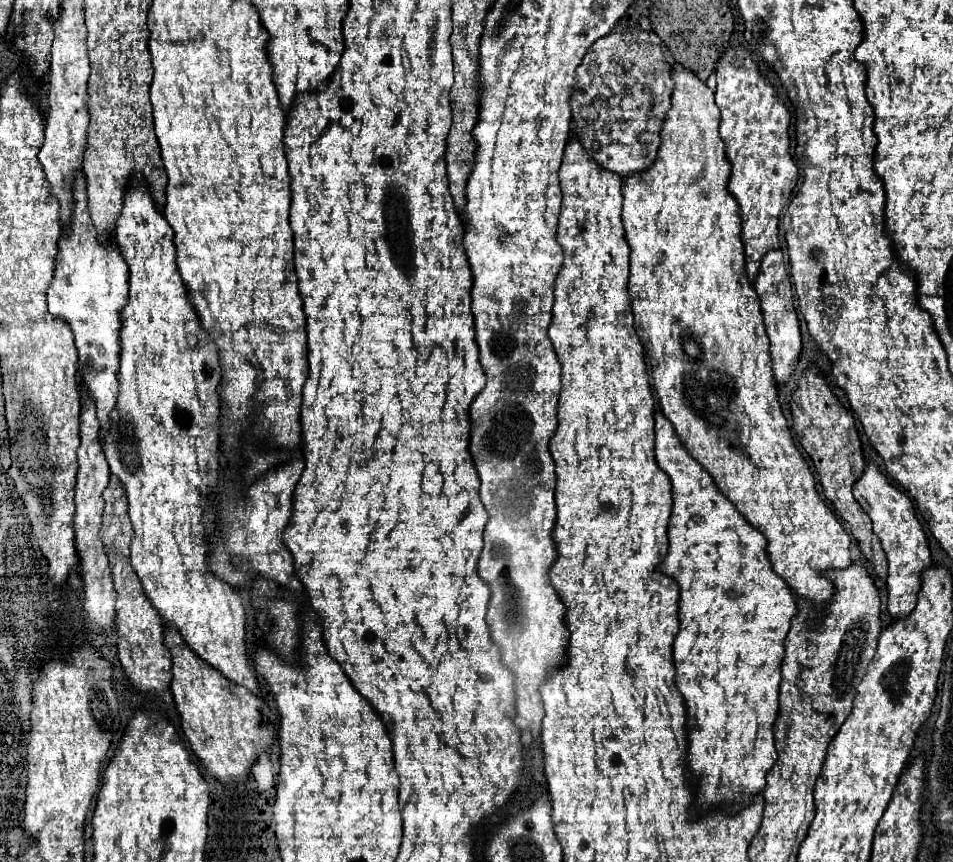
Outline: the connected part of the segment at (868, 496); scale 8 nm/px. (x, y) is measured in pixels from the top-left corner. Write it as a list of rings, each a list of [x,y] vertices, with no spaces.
[[[866,463],[862,477],[854,483],[854,497],[860,507],[870,515],[874,533],[878,535],[882,549],[888,559],[888,611],[892,619],[900,619],[908,615],[916,607],[916,597],[920,591],[920,573],[932,565],[930,549],[926,535],[914,515],[914,505],[910,497],[898,491],[888,479],[880,473],[876,463]]]

